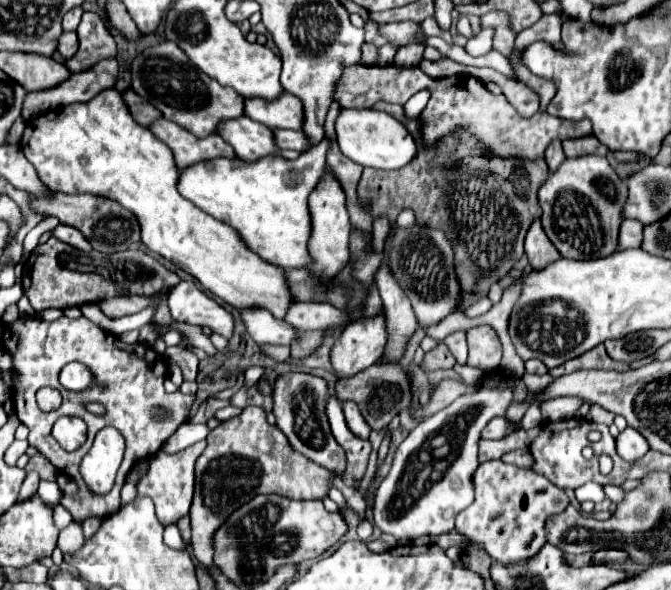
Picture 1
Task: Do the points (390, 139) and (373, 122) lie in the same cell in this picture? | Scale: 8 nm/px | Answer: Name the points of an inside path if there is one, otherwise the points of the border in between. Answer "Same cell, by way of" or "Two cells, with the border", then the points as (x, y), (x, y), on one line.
Same cell, by way of (381, 129)

